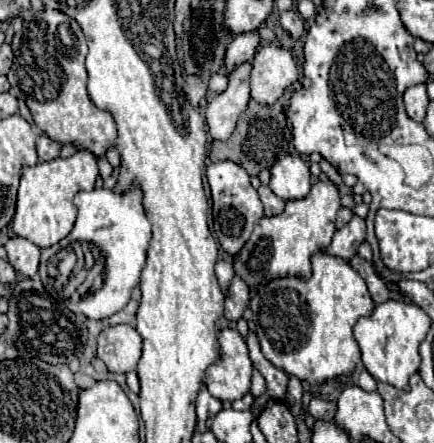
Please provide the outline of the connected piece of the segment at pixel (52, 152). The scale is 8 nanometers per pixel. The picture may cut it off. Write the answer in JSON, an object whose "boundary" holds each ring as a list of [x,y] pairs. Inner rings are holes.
{"boundary":[[[41,134],[39,140],[37,140],[37,154],[41,160],[55,160],[59,156],[59,150],[61,150],[61,144],[51,140],[49,136]]]}

